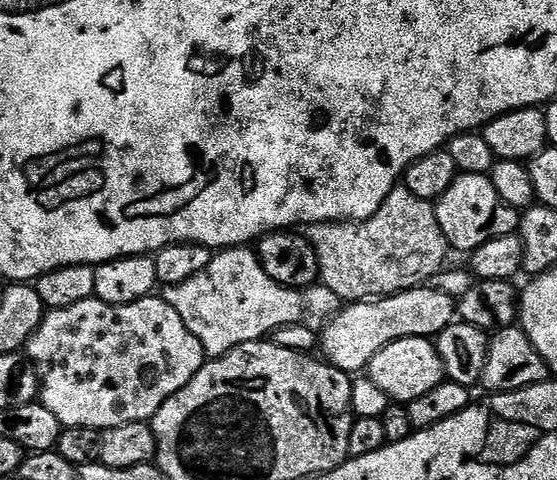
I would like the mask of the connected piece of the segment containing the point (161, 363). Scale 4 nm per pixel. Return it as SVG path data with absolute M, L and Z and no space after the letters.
M151 295L136 303L109 305L97 299L76 307L51 309L27 343L29 364L38 370L40 401L67 429L88 427L105 431L137 421L149 422L160 407L202 370L208 358L200 339L184 327L184 319L172 311L165 299Z

